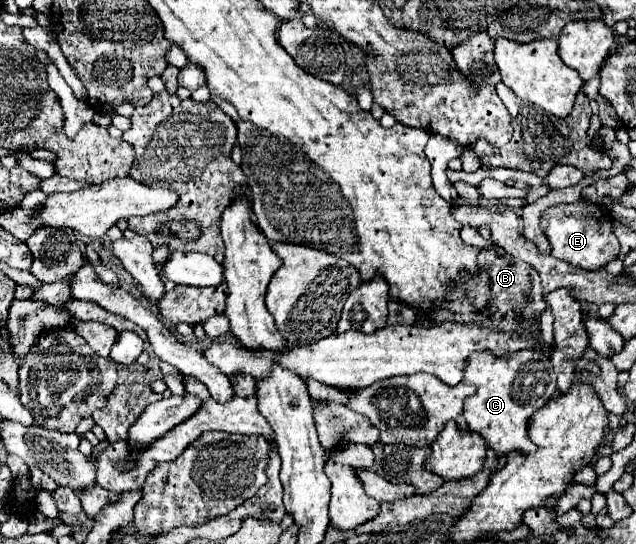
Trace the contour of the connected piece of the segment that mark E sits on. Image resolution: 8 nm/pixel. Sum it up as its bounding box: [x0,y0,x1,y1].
[540,201,620,271]

